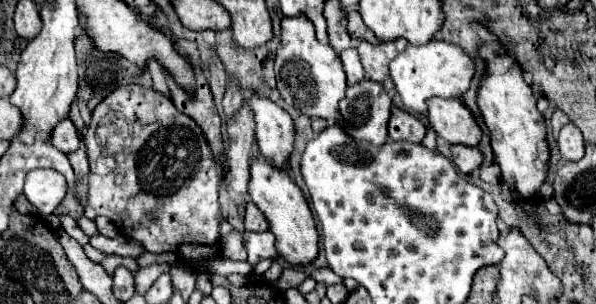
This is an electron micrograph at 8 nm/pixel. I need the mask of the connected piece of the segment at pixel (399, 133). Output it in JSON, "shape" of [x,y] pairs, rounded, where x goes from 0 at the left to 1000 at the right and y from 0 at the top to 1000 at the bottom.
{"shape":[[[658,355],[658,382],[651,401],[651,447],[658,461],[688,461],[695,474],[705,474],[715,447],[715,414],[691,375]]]}

